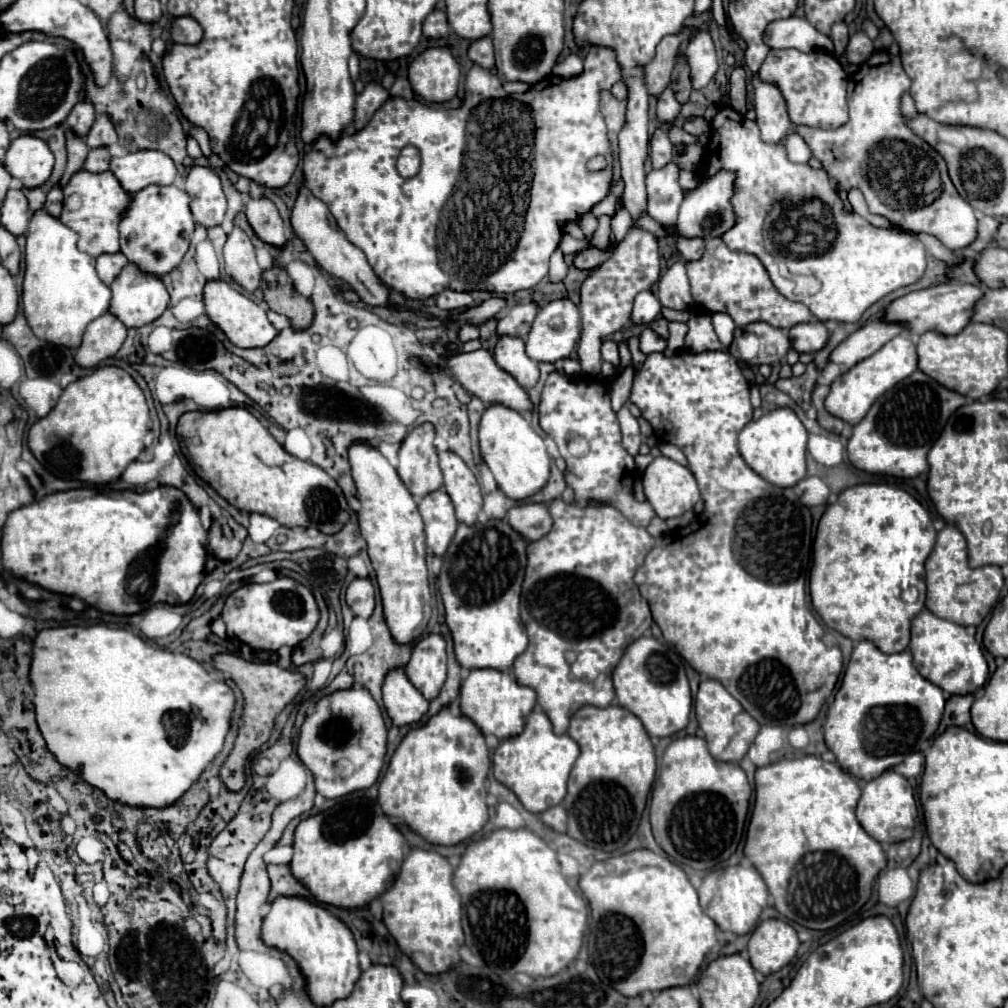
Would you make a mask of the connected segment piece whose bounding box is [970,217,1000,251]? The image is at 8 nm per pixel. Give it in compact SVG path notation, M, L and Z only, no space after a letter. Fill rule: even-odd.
M980 217L978 221L978 239L970 245L970 249L974 251L982 251L984 247L988 247L996 235L996 229L998 229L1000 221L994 219L994 217Z

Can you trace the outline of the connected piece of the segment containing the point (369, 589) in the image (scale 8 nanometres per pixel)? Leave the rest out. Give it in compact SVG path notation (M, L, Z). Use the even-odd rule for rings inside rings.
M354 579L346 589L346 603L358 617L370 617L374 611L374 587L370 579Z

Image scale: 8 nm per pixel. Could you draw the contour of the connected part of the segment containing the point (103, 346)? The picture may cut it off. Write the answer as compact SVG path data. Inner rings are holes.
M104 313L88 325L74 361L80 367L96 367L100 361L114 357L126 339L126 327L114 315Z

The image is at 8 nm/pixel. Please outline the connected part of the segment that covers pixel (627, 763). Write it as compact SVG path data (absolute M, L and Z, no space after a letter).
M586 705L578 709L576 715L572 715L568 735L580 747L580 757L576 759L568 779L568 795L562 801L562 807L568 811L568 835L586 847L602 849L608 853L616 851L624 847L636 831L656 775L656 755L650 737L644 731L640 719L620 705L610 705L604 709Z

